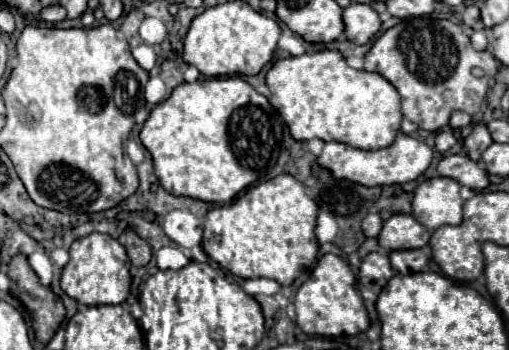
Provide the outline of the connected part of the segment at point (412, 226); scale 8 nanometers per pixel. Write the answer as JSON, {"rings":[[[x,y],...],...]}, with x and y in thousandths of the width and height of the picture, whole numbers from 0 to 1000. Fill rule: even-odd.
{"rings":[[[774,611],[770,623],[762,623],[743,674],[747,703],[762,720],[829,709],[841,697],[841,686],[845,663],[806,611]]]}

